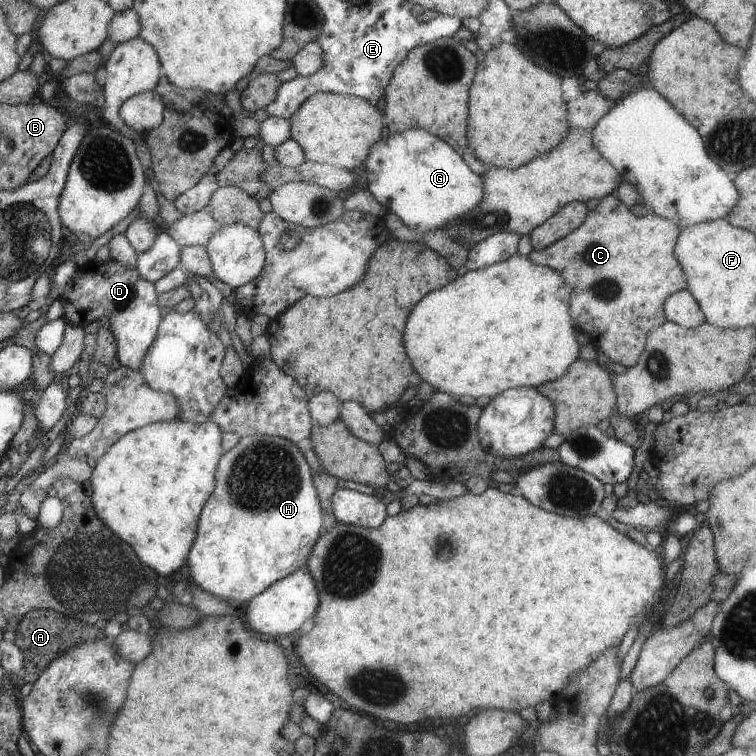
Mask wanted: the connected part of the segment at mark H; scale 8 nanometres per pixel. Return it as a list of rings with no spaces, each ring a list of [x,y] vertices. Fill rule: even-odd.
[[[249,435],[248,437],[242,437],[234,448],[231,448],[222,456],[217,469],[218,494],[216,494],[214,498],[209,498],[210,506],[206,506],[206,514],[201,514],[200,516],[197,540],[194,541],[191,547],[183,575],[192,583],[198,584],[198,586],[207,593],[238,606],[240,602],[249,602],[256,597],[257,594],[268,589],[274,582],[280,581],[281,578],[305,566],[310,554],[312,554],[312,550],[314,550],[320,539],[320,530],[322,530],[322,508],[320,508],[320,500],[318,500],[318,494],[316,494],[316,488],[314,488],[314,480],[312,480],[314,476],[308,474],[308,472],[312,472],[312,470],[310,470],[308,462],[306,462],[304,454],[296,448],[296,443],[292,444],[292,441],[288,439],[267,435]]]

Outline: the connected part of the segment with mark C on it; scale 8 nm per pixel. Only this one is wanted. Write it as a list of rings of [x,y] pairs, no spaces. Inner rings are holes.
[[[612,192],[600,200],[597,208],[589,210],[586,220],[578,228],[549,247],[531,251],[527,257],[535,264],[561,271],[572,288],[570,312],[576,328],[589,334],[591,343],[598,344],[612,362],[619,362],[629,369],[637,364],[644,352],[650,332],[667,321],[667,299],[689,286],[683,266],[674,252],[682,227],[652,212],[635,216],[628,207]]]

